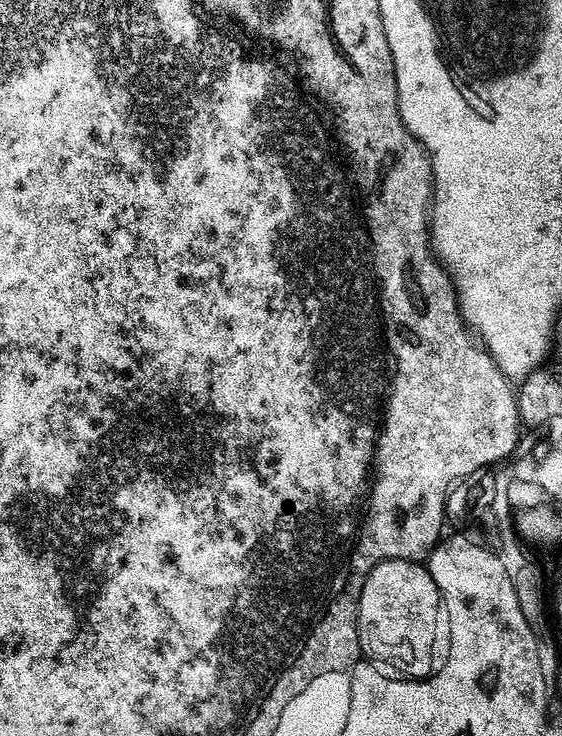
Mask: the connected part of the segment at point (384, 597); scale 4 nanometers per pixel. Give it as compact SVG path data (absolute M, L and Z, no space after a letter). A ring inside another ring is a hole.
M383 560L381 564L374 565L362 586L358 617L361 649L367 655L369 652L370 655L393 664L397 673L412 678L433 676L435 672L442 670L442 666L446 666L450 654L450 614L446 614L446 606L431 571L422 565L423 563L414 560Z

